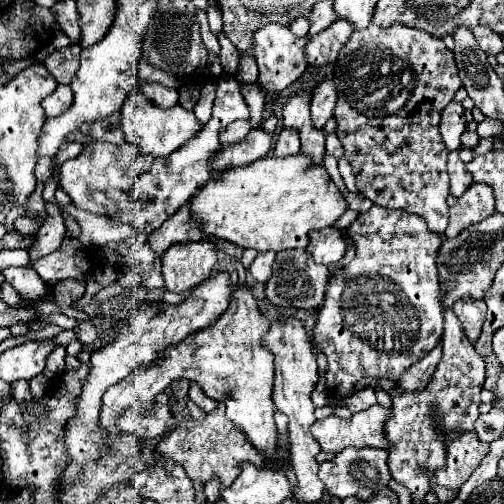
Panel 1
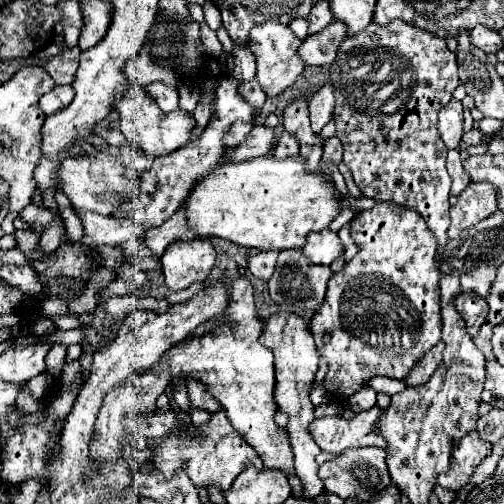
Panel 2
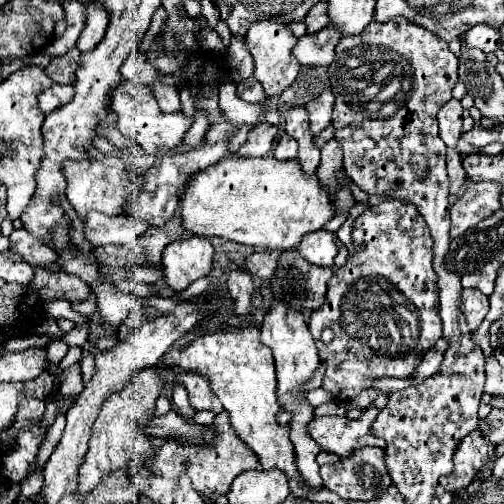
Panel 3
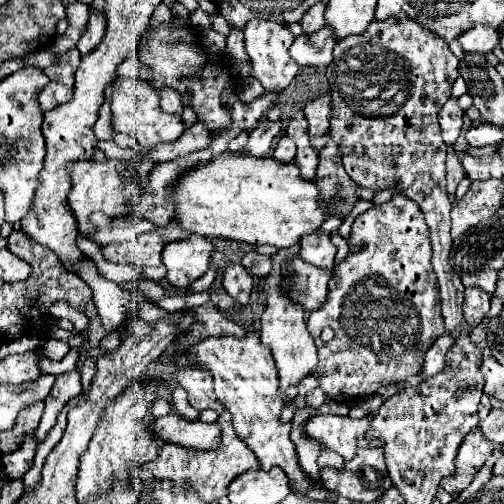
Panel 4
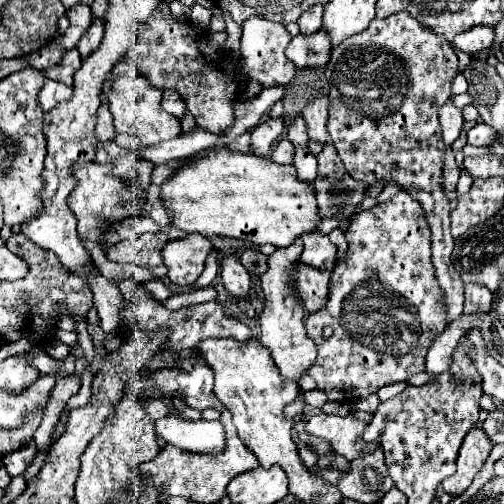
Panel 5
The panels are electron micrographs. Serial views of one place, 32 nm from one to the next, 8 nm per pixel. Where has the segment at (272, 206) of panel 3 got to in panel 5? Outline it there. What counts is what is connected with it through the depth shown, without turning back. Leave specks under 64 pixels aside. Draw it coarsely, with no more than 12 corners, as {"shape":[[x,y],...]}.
{"shape":[[206,150],[162,186],[172,226],[290,246],[322,222],[294,166]]}

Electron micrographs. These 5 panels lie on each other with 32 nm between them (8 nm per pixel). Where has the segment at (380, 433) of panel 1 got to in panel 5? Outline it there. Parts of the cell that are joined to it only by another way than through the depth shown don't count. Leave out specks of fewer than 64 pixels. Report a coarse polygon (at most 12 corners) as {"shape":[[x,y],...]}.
{"shape":[[318,414],[306,432],[354,460],[376,448],[362,440],[368,422]]}

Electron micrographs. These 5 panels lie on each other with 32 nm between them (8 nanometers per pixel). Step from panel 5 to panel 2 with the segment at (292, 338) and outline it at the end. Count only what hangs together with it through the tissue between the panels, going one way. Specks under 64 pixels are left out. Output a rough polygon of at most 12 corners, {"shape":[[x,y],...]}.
{"shape":[[280,312],[260,342],[274,352],[274,400],[302,496],[324,492],[308,426],[318,350],[302,318]]}

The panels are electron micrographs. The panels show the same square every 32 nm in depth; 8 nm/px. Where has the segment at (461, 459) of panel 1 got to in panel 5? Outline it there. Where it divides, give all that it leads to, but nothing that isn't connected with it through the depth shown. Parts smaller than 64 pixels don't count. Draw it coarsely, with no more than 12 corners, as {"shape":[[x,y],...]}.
{"shape":[[472,428],[456,458],[458,470],[442,480],[452,496],[462,494],[484,466],[492,446]]}

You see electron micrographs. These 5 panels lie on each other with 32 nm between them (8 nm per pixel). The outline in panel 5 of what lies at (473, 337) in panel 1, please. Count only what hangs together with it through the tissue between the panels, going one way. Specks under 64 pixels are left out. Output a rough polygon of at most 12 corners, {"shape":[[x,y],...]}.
{"shape":[[466,286],[464,314],[488,312],[494,294]]}

